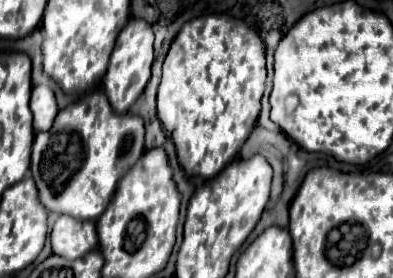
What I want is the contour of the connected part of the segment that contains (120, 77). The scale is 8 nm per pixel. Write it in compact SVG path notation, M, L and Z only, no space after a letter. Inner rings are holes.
M130 18L130 22L120 32L114 52L112 52L112 58L110 58L108 72L104 76L104 90L106 90L106 96L108 96L114 112L126 114L128 108L136 102L136 98L142 94L144 86L148 84L150 66L152 66L152 58L154 58L152 56L152 42L154 42L152 24L142 18Z

